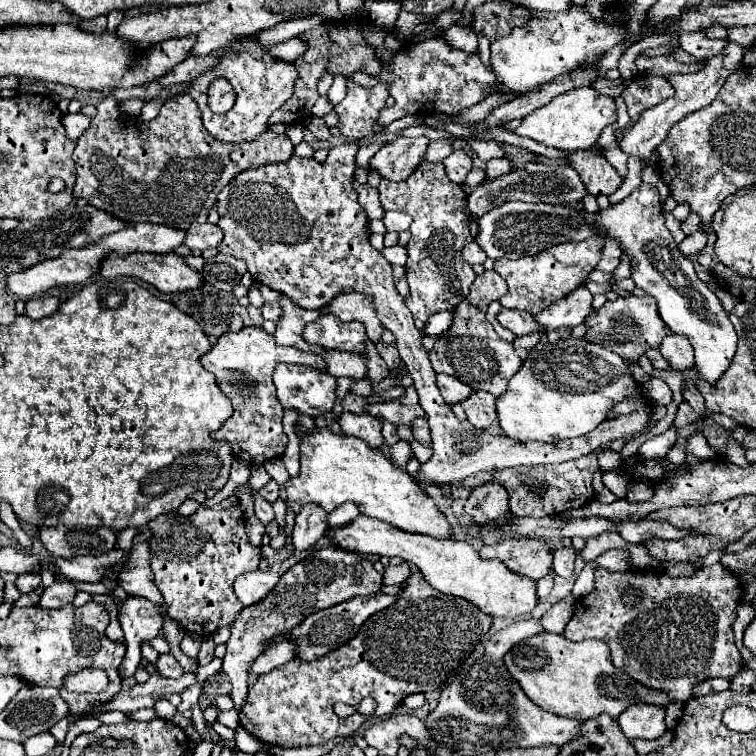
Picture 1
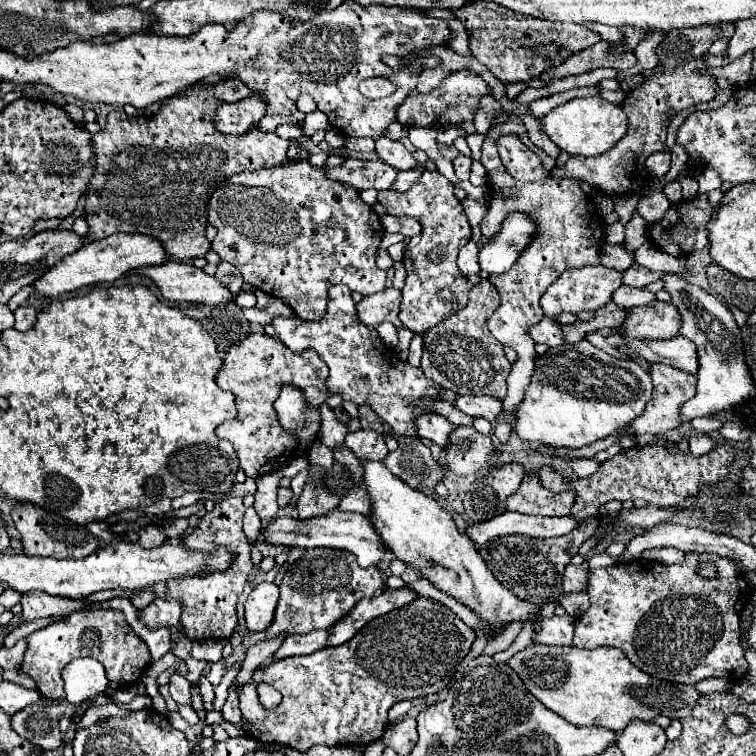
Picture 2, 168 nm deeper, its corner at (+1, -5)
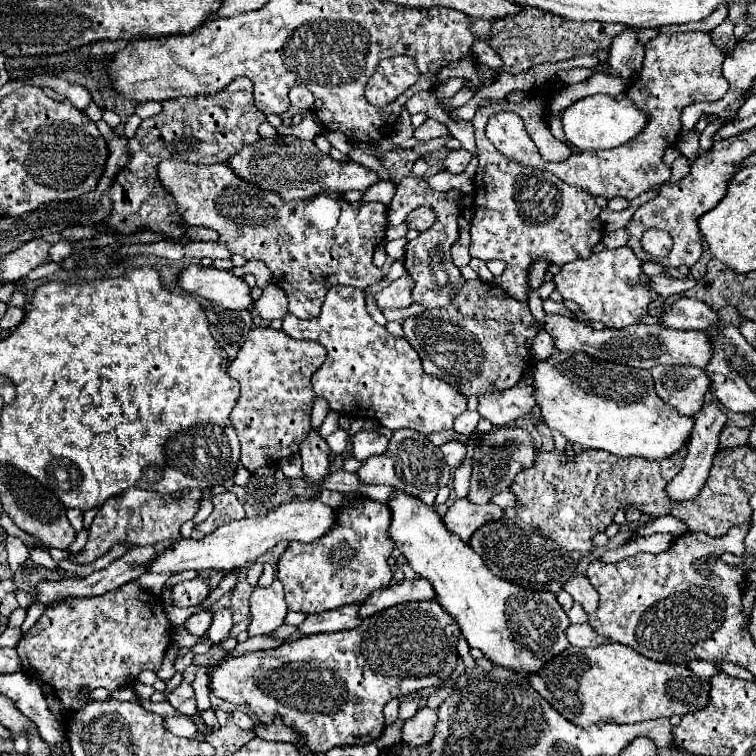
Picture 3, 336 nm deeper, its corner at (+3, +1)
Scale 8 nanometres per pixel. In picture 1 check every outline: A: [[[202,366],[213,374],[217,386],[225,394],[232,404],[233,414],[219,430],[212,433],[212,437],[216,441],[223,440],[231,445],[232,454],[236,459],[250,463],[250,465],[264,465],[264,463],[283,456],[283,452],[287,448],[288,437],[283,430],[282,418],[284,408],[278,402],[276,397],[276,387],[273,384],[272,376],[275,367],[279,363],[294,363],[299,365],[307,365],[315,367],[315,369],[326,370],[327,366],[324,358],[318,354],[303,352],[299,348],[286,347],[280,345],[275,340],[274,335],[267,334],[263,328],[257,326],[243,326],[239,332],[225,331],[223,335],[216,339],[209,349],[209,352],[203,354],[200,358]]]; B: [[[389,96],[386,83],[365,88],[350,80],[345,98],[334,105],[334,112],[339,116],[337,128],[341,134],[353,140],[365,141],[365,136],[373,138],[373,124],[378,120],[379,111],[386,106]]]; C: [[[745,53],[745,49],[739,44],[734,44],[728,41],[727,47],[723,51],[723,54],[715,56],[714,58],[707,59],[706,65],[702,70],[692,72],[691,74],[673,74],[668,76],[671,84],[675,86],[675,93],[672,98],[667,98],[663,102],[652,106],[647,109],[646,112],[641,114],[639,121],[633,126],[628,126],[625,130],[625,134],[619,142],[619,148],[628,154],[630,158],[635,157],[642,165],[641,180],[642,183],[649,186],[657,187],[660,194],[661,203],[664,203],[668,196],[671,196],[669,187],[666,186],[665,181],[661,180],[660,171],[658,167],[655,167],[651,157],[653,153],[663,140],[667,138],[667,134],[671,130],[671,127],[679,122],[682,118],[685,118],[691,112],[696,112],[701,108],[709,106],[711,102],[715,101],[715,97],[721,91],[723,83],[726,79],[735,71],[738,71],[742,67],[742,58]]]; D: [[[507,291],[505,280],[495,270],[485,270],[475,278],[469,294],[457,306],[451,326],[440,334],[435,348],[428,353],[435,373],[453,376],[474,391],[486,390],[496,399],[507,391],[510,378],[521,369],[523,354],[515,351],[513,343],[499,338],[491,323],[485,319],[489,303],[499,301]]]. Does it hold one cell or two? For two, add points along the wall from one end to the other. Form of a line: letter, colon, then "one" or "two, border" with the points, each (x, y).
A: one
B: one
C: one
D: one

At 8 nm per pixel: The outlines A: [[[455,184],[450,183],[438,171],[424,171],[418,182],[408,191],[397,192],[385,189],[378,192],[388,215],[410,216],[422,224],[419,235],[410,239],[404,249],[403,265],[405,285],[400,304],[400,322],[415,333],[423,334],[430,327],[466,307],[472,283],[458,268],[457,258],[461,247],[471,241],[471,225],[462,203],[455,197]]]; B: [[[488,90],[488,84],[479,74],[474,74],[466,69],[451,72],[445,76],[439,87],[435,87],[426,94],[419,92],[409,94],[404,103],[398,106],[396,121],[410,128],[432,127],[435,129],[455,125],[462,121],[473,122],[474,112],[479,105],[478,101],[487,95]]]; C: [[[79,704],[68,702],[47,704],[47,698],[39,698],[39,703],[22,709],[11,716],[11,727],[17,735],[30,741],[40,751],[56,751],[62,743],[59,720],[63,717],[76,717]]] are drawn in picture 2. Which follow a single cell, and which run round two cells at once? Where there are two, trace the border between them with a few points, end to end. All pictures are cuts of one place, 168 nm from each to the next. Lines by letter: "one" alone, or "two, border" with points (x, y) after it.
A: one
B: one
C: one

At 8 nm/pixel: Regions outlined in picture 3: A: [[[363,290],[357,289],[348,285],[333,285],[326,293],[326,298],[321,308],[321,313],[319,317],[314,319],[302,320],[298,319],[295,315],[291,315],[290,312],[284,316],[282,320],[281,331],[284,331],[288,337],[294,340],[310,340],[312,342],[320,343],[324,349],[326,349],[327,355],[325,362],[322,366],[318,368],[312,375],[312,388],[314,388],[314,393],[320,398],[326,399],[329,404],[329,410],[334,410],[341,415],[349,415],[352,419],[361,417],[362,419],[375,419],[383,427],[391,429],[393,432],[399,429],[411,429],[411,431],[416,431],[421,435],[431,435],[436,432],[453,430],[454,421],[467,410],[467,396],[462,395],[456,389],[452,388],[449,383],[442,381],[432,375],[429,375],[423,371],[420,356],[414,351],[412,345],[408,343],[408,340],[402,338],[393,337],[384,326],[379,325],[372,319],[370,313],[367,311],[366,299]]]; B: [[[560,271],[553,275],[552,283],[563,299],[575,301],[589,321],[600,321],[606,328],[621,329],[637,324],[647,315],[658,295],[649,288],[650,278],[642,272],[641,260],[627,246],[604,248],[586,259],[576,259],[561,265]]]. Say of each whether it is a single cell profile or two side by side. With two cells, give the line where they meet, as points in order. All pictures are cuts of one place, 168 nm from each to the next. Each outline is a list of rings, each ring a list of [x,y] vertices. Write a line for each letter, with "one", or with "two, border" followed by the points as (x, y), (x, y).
A: one
B: one

